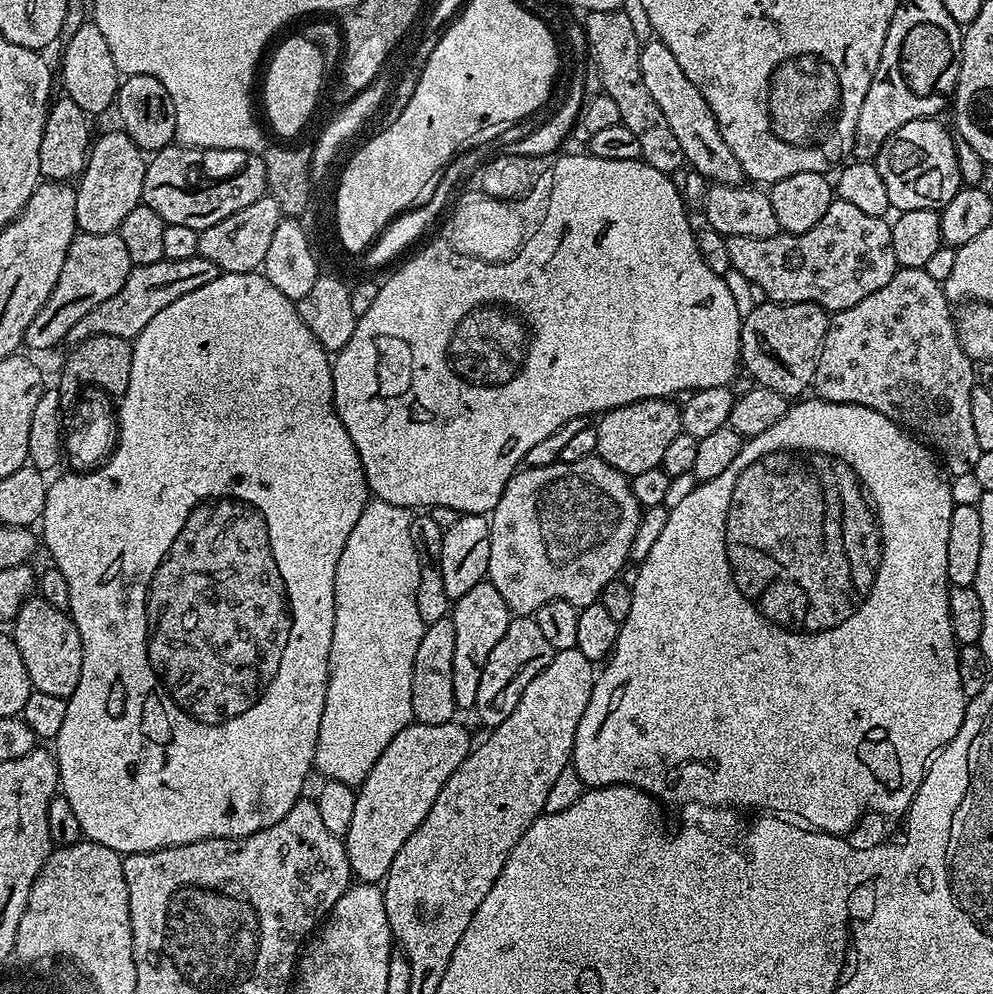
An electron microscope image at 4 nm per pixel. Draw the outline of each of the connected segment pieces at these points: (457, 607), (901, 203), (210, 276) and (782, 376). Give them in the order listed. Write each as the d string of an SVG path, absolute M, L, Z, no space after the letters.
M485 579L454 601L450 615L454 622L454 702L457 709L472 710L476 706L482 670L486 670L486 662L494 646L498 646L502 634L506 634L506 626L512 621L513 613L508 611L506 602L502 602L502 594L498 594L498 590L494 590L490 581Z
M936 118L906 122L882 146L874 161L882 182L886 182L886 194L890 194L890 205L897 213L906 210L941 209L954 198L962 186L956 140L953 133L940 125Z
M200 255L182 258L181 260L159 260L153 264L137 264L133 267L132 273L126 278L122 290L114 294L114 298L106 298L90 314L85 314L83 318L78 318L70 330L67 343L75 346L89 340L91 336L117 336L123 340L135 341L142 330L146 330L146 322L154 318L154 314L159 314L161 310L166 310L170 302L178 302L182 294L190 294L190 290L198 290L198 286L206 286L206 282L214 282L218 278L221 270Z
M810 302L757 303L740 322L740 363L743 371L748 371L759 387L778 390L778 394L785 398L803 397L814 378L816 359L826 338L829 319L828 309Z

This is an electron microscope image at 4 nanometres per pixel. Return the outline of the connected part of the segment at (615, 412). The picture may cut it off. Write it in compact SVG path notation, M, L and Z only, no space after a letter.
M671 399L662 400L639 400L626 406L611 408L609 412L603 413L599 417L600 424L595 425L596 430L596 451L599 456L614 470L618 470L624 476L629 478L643 474L645 470L654 470L660 467L662 454L666 454L666 449L670 447L673 438L678 438L680 433L680 408L677 407Z

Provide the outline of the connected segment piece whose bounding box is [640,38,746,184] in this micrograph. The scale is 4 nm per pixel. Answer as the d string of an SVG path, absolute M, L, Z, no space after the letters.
M658 39L646 40L640 46L640 65L642 66L642 82L646 82L646 90L650 90L650 98L658 102L658 110L670 122L670 130L682 145L682 154L687 167L693 168L700 176L705 176L708 182L718 184L742 184L746 177L738 158L734 158L734 150L726 146L726 138L722 138L722 130L714 118L714 110L702 98L702 90L686 78L682 66L668 49L666 42Z

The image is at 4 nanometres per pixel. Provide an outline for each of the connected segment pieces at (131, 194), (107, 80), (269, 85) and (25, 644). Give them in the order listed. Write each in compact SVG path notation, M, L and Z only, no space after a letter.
M122 130L116 132L104 132L95 137L88 154L88 161L84 164L84 171L78 177L76 189L76 226L80 232L90 234L110 234L122 226L122 218L130 214L142 202L142 182L146 178L148 160L144 149Z
M86 22L70 42L62 45L64 57L58 64L58 80L64 83L63 95L69 96L82 110L89 114L104 112L116 102L116 92L120 88L122 73L114 66L114 58L110 54L110 46L106 46L106 38L102 30L94 22Z
M302 34L288 36L276 49L271 49L267 57L268 69L263 69L262 80L264 76L264 112L268 115L267 127L273 133L297 133L309 127L308 119L312 116L312 111L316 108L316 103L320 100L320 91L324 88L324 73L326 67L323 62L323 56L313 42L310 42Z
M33 594L11 621L10 635L18 646L18 654L22 654L22 663L26 666L26 674L30 674L35 691L54 694L54 698L63 700L74 694L78 678L82 678L82 638L68 612L50 606L50 602Z

